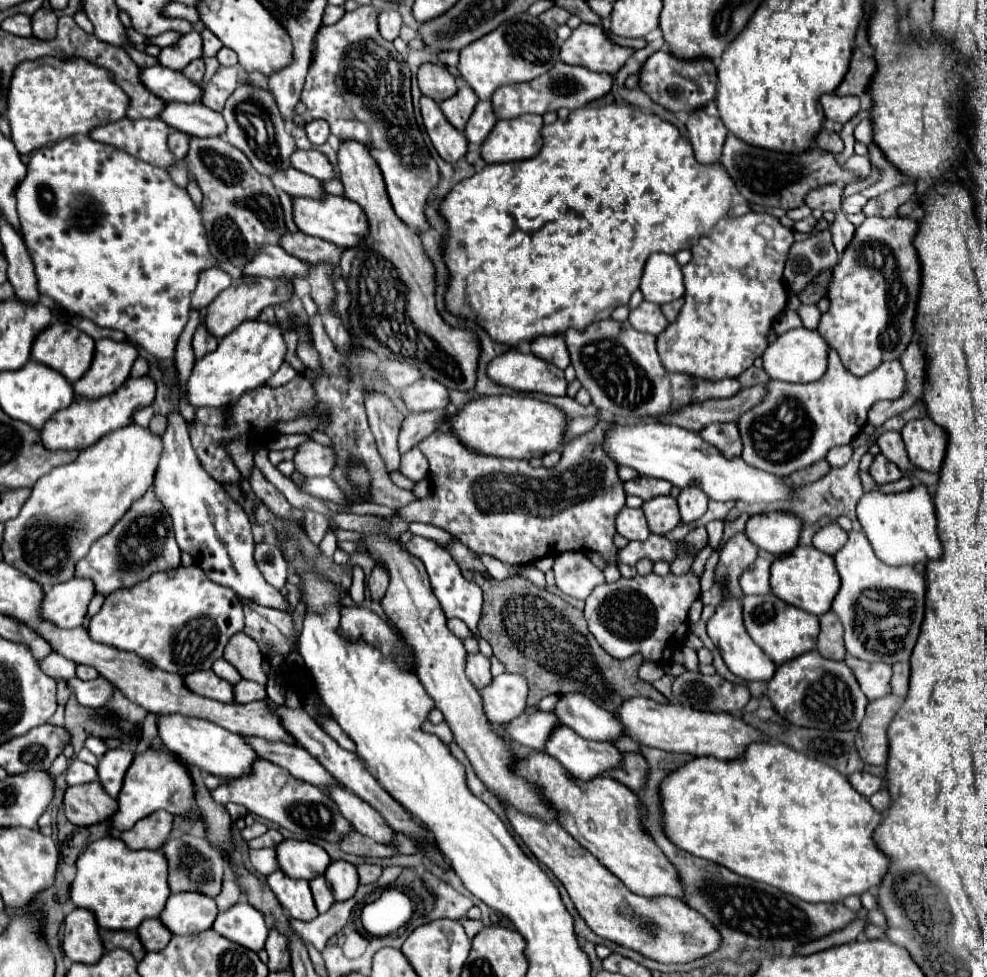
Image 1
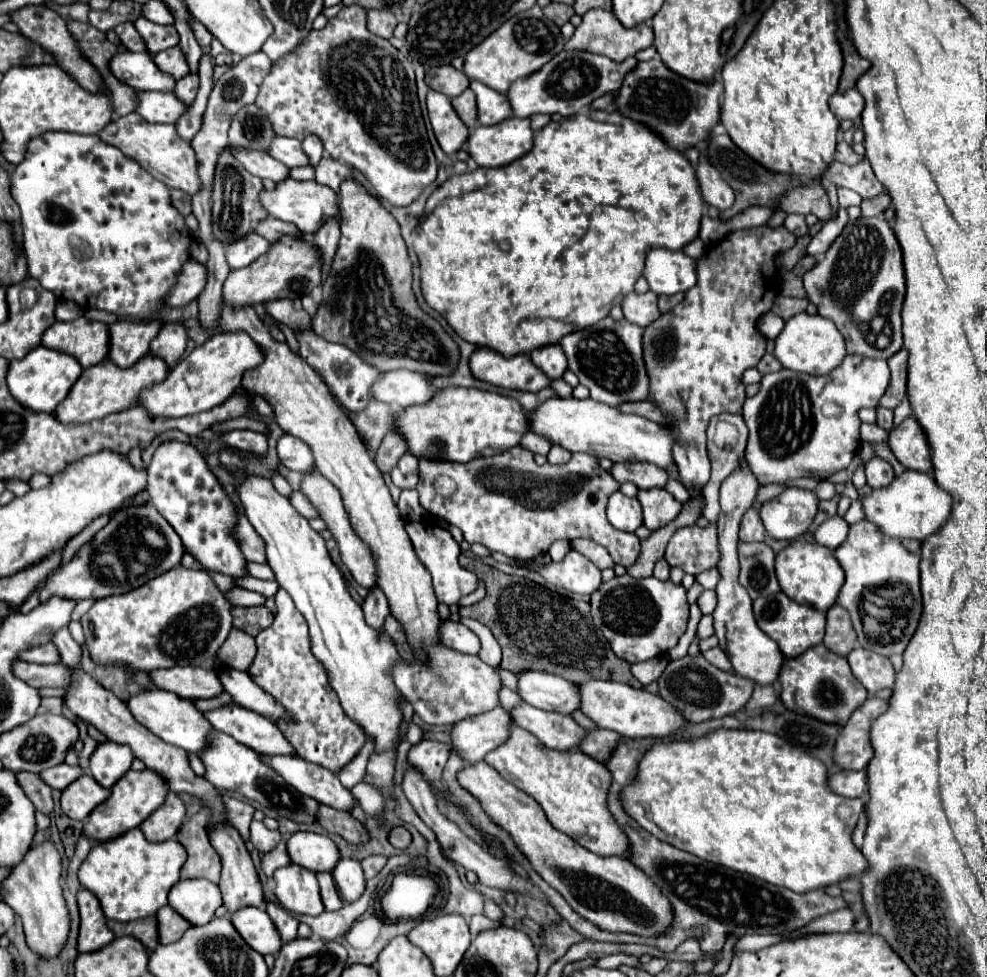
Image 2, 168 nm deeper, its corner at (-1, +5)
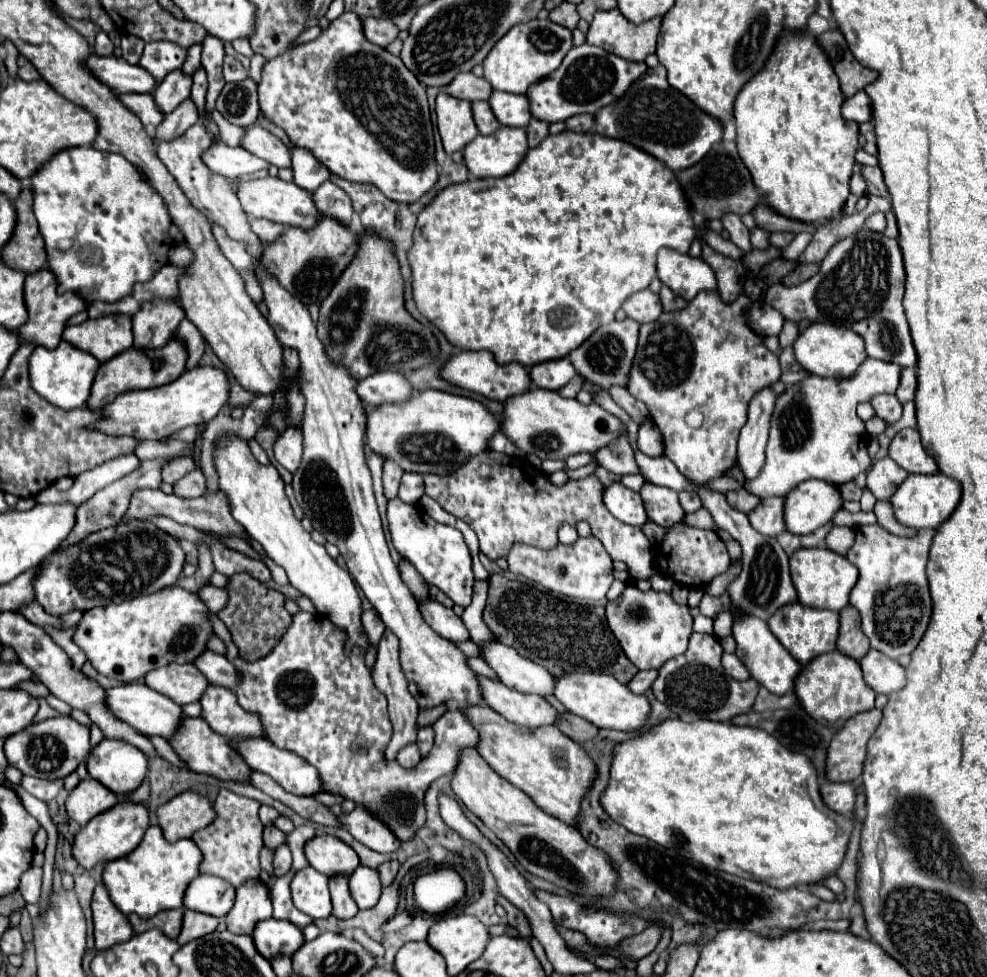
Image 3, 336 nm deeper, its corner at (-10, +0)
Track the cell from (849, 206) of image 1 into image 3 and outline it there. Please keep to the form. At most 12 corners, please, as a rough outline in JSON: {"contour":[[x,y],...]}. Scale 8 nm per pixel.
{"contour":[[858,172],[852,174],[850,192],[858,198],[866,194],[866,184]]}

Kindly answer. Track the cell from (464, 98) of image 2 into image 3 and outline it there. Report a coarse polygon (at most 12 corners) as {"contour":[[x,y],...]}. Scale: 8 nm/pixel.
{"contour":[[484,100],[472,102],[472,114],[480,134],[500,128],[492,108]]}

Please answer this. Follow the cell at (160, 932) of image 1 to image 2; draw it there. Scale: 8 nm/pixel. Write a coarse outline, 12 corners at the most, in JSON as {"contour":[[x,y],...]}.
{"contour":[[169,905],[157,911],[161,943],[175,943],[191,927]]}

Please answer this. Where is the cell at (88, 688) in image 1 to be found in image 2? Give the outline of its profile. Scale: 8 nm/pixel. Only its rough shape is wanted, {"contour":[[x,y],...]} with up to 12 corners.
{"contour":[[17,659],[13,675],[31,687],[67,687],[59,663],[37,665]]}

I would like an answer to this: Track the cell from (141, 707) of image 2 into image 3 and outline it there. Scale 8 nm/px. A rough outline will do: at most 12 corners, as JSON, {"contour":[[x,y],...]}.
{"contour":[[144,684],[106,692],[110,710],[138,732],[170,740],[182,706]]}

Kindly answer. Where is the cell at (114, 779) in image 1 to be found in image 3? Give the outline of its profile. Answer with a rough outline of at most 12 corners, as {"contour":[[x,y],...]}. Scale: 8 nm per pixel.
{"contour":[[104,738],[86,758],[88,774],[114,794],[134,792],[148,758]]}

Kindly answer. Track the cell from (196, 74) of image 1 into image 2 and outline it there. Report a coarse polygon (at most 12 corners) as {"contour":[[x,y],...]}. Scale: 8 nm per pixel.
{"contour":[[189,73],[175,83],[173,95],[191,105],[199,77]]}

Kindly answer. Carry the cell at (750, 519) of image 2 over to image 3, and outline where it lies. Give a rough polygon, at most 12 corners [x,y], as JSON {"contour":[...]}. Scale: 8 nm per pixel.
{"contour":[[764,498],[748,520],[774,538],[784,532],[784,498]]}

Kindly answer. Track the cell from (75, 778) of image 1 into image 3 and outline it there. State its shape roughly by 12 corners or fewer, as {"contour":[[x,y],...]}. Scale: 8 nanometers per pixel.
{"contour":[[24,776],[22,788],[50,802],[64,788],[64,780]]}

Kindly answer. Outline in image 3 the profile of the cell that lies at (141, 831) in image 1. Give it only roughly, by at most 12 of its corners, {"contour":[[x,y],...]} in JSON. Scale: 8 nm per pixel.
{"contour":[[186,790],[156,810],[168,842],[214,820],[212,802]]}

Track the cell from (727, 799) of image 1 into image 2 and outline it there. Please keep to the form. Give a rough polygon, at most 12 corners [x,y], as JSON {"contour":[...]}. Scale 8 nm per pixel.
{"contour":[[773,733],[653,743],[621,805],[795,893],[867,869],[863,801]]}

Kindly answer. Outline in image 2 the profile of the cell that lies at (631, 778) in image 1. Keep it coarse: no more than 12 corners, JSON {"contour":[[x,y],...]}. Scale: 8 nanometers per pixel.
{"contour":[[603,727],[587,731],[579,749],[605,761],[619,735]]}

